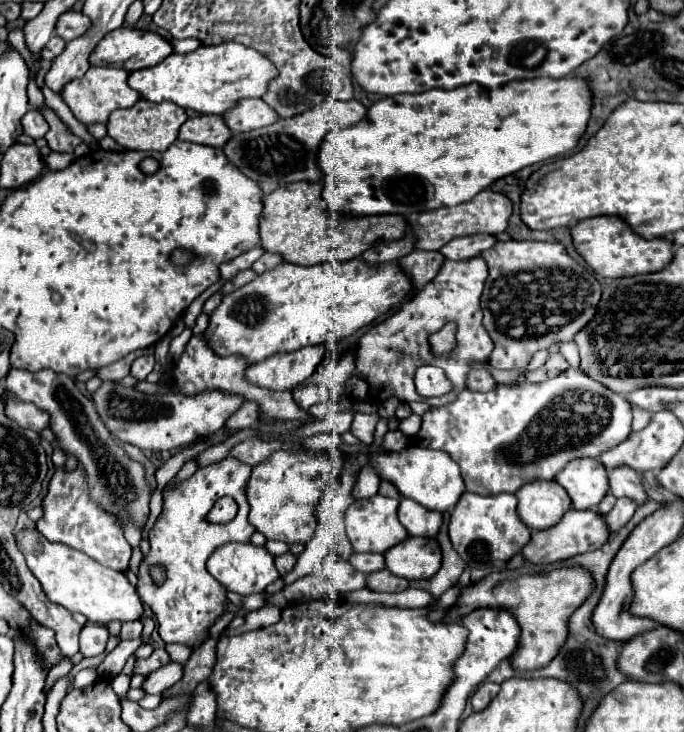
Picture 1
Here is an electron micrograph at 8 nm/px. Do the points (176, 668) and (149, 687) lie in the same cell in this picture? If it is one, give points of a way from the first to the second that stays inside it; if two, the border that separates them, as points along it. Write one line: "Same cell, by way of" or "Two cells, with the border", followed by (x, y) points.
Same cell, by way of (161, 678)

